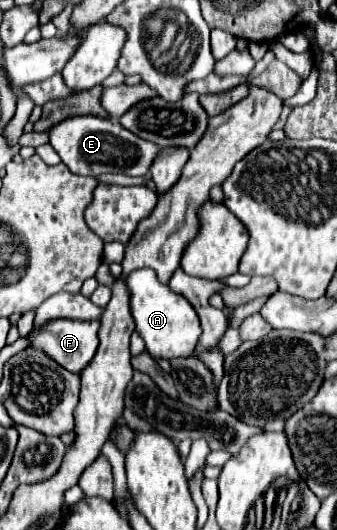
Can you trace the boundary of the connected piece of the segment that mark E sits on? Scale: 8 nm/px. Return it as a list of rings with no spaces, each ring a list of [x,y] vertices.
[[[70,117],[50,129],[50,145],[60,155],[62,163],[78,175],[104,175],[104,173],[122,173],[130,177],[146,177],[152,161],[160,153],[160,147],[152,145],[128,133],[116,119],[110,117]]]

